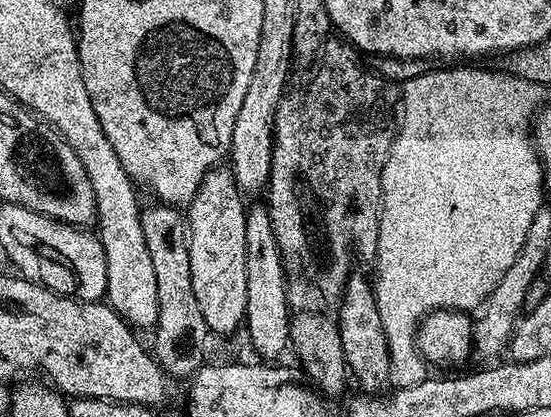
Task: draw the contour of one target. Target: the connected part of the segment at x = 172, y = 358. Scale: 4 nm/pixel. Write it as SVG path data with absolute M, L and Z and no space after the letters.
M161 201L155 207L141 208L144 241L148 241L148 257L152 257L152 270L156 273L156 301L158 302L158 321L153 328L154 347L152 354L162 370L171 380L189 380L199 367L203 366L202 354L206 351L206 335L208 328L204 321L204 313L200 313L200 304L196 301L196 292L192 290L192 271L188 265L188 223L177 206L167 205Z

